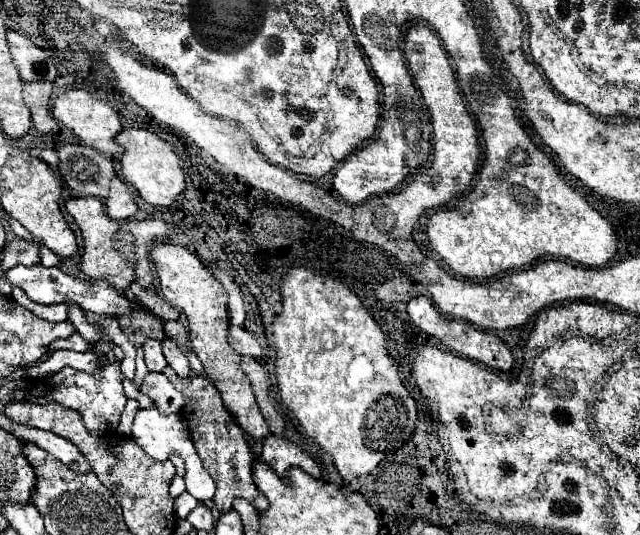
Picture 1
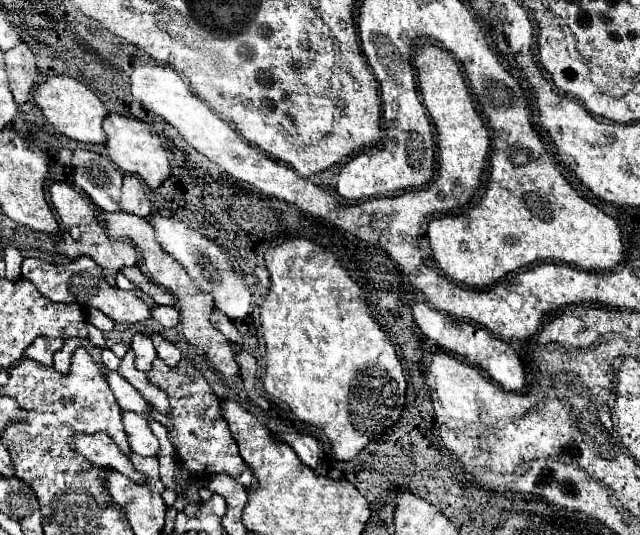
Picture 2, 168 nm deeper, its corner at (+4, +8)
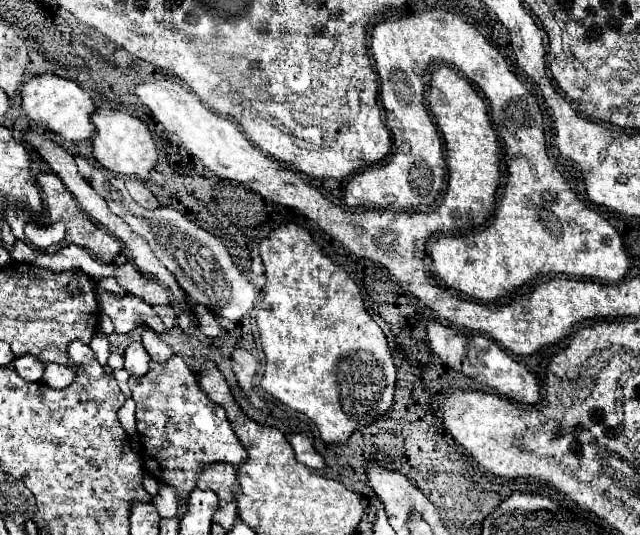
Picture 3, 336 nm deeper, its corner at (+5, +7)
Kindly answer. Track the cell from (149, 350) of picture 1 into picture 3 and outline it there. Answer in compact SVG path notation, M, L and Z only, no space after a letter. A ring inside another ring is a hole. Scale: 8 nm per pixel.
M132 341L132 343L126 347L126 351L124 351L124 359L126 359L124 369L126 369L130 375L144 375L144 373L148 373L150 355L146 353L142 341Z

